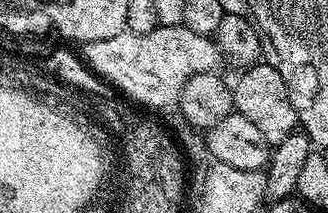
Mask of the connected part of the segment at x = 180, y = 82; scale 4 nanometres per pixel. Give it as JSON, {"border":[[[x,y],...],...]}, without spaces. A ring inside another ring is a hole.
{"border":[[[184,24],[177,27],[160,25],[158,29],[149,31],[149,35],[125,31],[121,35],[113,35],[113,39],[86,42],[82,49],[82,60],[96,77],[106,81],[136,106],[148,110],[163,109],[170,101],[171,104],[178,102],[179,92],[191,76],[212,71],[221,61],[219,47],[214,40],[197,35],[197,31],[189,31]]]}

